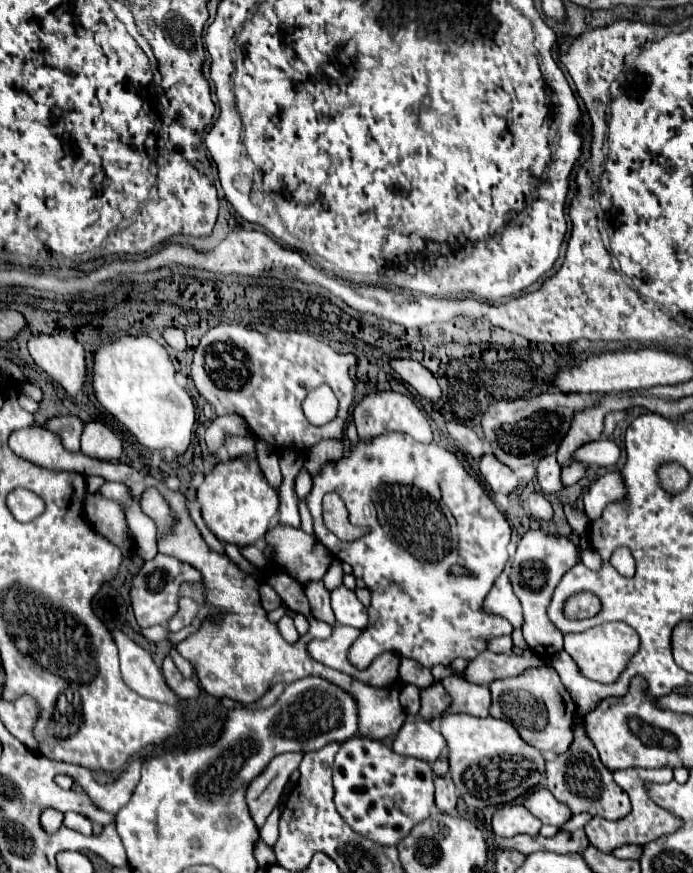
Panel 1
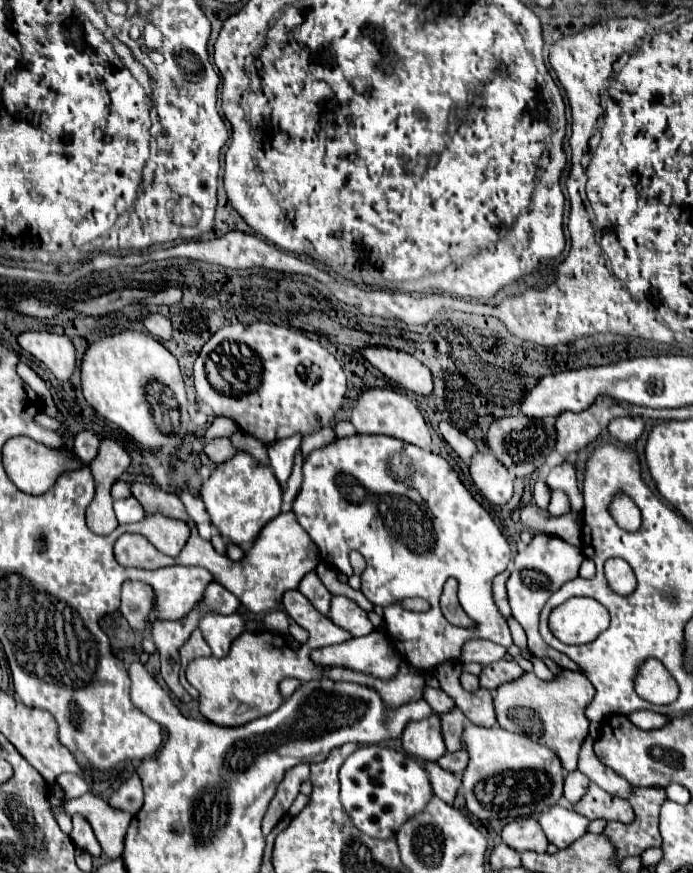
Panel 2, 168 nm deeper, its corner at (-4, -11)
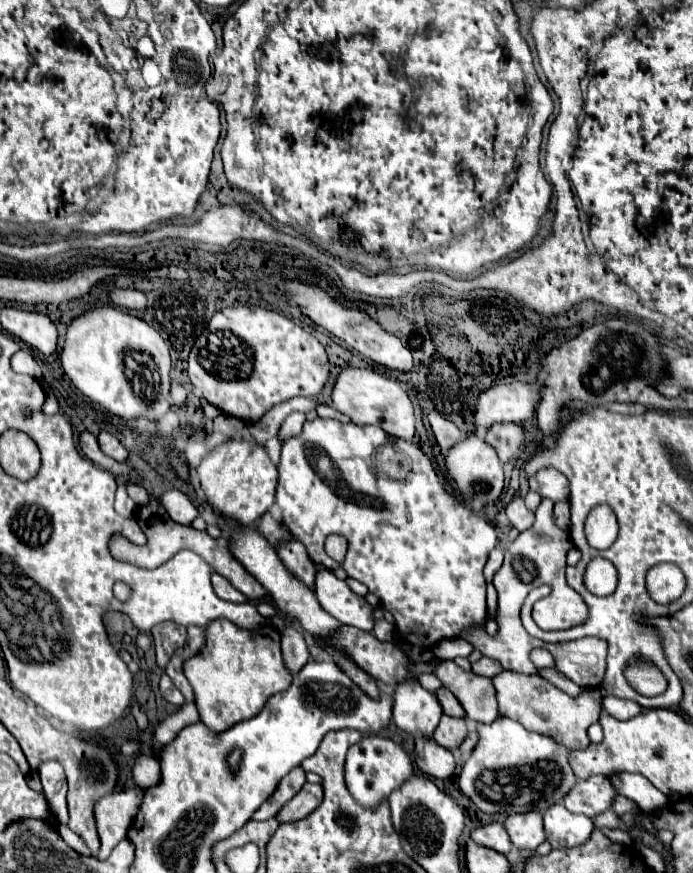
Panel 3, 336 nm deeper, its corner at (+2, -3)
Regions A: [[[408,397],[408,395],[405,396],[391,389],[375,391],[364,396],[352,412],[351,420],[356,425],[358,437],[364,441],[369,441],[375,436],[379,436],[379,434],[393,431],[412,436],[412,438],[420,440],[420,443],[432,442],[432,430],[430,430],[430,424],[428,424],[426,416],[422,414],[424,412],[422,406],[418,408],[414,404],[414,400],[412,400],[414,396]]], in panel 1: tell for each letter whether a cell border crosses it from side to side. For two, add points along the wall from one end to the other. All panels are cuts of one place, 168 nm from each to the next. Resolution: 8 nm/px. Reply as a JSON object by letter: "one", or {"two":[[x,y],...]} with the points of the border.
{"A":"one"}

